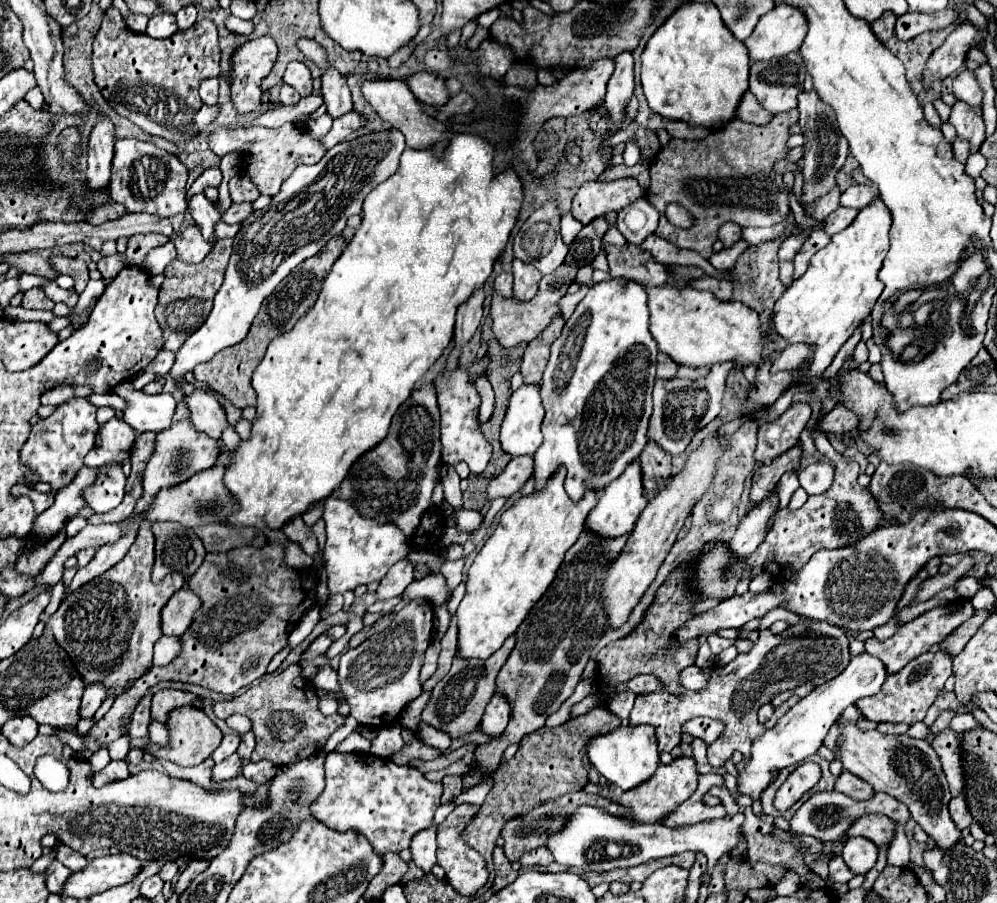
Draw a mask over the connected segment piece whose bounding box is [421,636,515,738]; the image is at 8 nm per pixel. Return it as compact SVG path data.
M515 636L507 638L505 644L487 660L463 660L459 656L455 656L451 670L447 672L447 676L437 682L437 686L431 690L431 698L425 706L425 710L421 712L421 722L443 730L445 734L449 734L451 738L461 738L465 734L471 734L479 722L481 716L485 712L485 706L489 704L493 692L495 692L495 678L501 670L501 666L505 664L509 652L515 646Z

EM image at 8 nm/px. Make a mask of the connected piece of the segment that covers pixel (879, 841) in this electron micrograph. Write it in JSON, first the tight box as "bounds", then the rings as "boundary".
{"bounds":[847,814,895,846],"boundary":[[[869,814],[869,816],[861,816],[857,818],[857,822],[853,822],[847,830],[847,836],[865,836],[871,842],[875,842],[877,846],[889,844],[895,836],[895,824],[891,820],[885,820],[885,816],[877,816],[877,814]]]}

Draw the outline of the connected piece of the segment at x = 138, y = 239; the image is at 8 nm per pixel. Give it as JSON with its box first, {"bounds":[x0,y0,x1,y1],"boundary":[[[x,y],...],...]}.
{"bounds":[125,233,167,266],"boundary":[[[157,233],[137,234],[137,236],[131,236],[131,238],[129,238],[127,252],[125,252],[127,262],[129,262],[129,264],[135,262],[137,266],[141,266],[141,262],[143,262],[145,256],[147,256],[147,252],[152,248],[165,244],[166,242],[167,237]]]}

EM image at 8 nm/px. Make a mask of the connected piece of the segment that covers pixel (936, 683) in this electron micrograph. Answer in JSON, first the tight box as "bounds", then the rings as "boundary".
{"bounds":[857,650,953,726],"boundary":[[[943,650],[921,654],[917,660],[907,664],[897,674],[887,676],[885,686],[881,686],[881,692],[877,692],[877,696],[861,698],[857,702],[857,708],[867,720],[873,720],[873,722],[891,722],[891,724],[905,722],[911,726],[923,720],[925,712],[929,710],[929,706],[935,702],[937,694],[945,686],[945,680],[951,676],[951,660],[953,658]]]}

